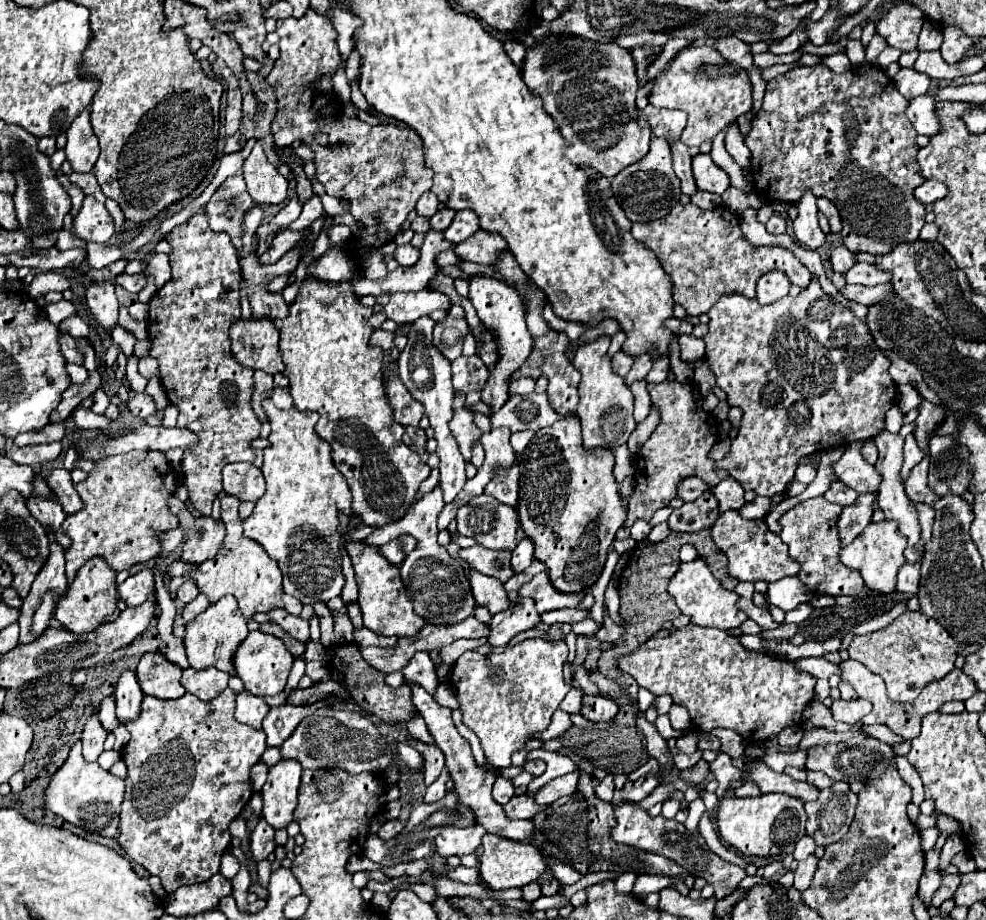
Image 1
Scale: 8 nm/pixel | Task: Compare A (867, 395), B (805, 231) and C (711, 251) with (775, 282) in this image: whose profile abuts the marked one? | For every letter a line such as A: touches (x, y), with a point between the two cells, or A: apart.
A: touches (771, 302)
B: apart
C: touches (768, 271)

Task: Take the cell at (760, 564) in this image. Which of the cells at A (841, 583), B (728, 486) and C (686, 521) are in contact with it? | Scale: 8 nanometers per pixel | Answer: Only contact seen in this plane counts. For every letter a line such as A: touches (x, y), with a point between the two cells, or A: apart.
A: touches (790, 555)
B: touches (730, 509)
C: touches (715, 520)

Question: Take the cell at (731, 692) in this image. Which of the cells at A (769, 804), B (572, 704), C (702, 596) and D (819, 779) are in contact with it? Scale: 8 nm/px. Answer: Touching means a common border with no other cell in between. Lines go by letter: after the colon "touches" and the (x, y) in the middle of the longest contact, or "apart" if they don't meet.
A: apart
B: apart
C: touches (708, 627)
D: apart

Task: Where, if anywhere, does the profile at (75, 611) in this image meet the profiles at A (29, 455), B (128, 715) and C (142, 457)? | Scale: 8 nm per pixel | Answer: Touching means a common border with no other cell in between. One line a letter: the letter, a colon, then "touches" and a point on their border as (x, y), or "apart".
A: apart
B: apart
C: touches (91, 558)

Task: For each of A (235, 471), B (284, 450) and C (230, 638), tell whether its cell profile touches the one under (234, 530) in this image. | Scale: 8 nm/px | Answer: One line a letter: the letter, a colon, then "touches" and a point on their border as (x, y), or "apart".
A: touches (234, 496)
B: touches (266, 552)
C: touches (236, 602)

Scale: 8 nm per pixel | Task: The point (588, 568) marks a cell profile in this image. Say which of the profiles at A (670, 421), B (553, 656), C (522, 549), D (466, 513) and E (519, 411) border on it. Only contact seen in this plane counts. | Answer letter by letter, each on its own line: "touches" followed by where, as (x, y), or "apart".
A: touches (627, 512)
B: apart
C: touches (532, 544)
D: touches (517, 516)
E: touches (547, 426)

